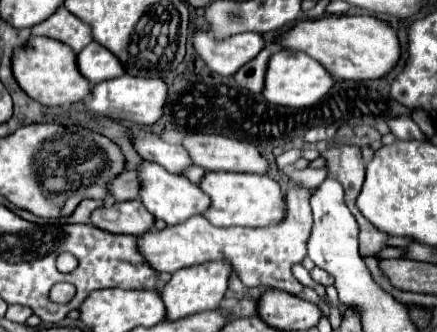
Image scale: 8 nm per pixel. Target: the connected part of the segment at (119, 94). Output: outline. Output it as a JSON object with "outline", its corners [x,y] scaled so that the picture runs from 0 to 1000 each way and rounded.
{"outline":[[[279,226],[279,232],[215,256],[211,292],[192,310],[206,334],[215,334],[224,346],[243,346],[252,358],[302,364],[302,370],[316,370],[316,377],[352,377],[375,340],[380,298],[384,298],[384,256],[380,256],[375,238],[366,238],[366,232],[334,238],[334,232]]]}

